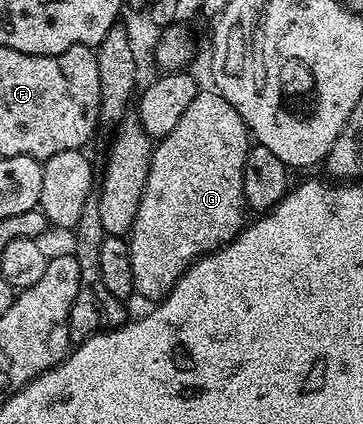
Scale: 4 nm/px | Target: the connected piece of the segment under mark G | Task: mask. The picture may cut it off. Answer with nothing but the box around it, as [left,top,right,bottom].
[129,89,249,300]

